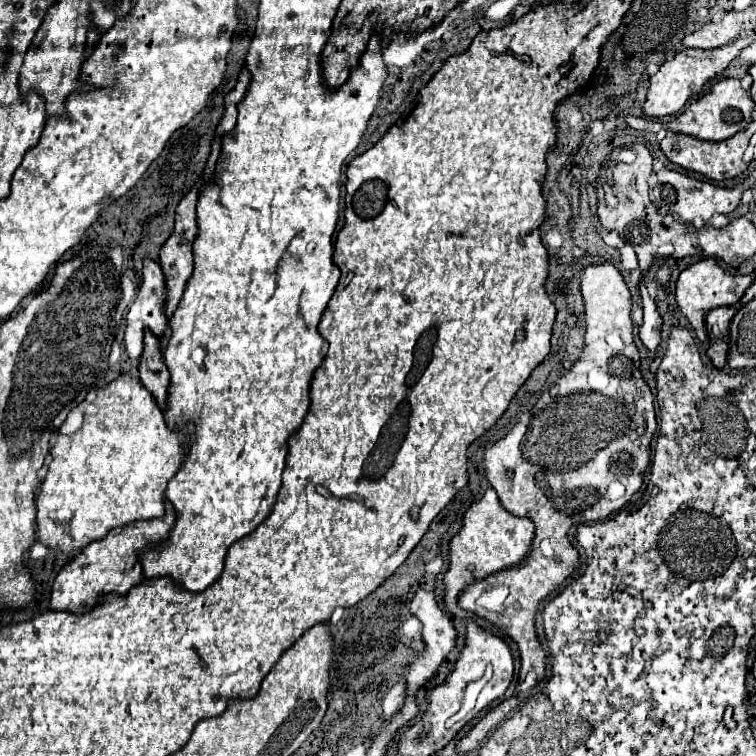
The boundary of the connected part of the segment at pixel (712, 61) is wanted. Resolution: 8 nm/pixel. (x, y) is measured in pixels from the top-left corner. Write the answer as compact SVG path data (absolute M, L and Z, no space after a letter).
M737 40L737 42L721 46L717 50L693 50L693 48L685 48L671 62L663 62L661 68L659 68L659 72L649 78L647 98L641 104L643 114L649 116L649 118L663 118L663 116L677 114L685 106L685 102L689 98L693 98L695 94L701 92L701 88L705 86L705 82L709 82L711 78L719 76L727 68L727 64L745 48L745 44L747 44L745 40Z

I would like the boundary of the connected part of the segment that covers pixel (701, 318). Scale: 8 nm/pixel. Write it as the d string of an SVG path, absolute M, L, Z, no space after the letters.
M705 258L705 260L699 260L697 264L685 268L679 278L677 278L677 290L675 290L675 298L677 298L677 304L679 304L679 310L687 316L689 324L693 326L697 338L701 342L707 342L709 336L705 332L705 316L711 308L717 308L717 306L731 306L731 304L737 304L743 296L743 292L751 286L753 278L751 276L733 276L729 272L725 272L723 268L717 266L717 262L713 258Z

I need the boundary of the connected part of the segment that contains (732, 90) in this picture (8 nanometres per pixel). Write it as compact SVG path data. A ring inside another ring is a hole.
M723 78L715 86L711 86L709 94L703 94L697 100L691 100L689 106L679 114L677 118L677 132L695 136L699 140L727 140L739 130L745 130L745 126L751 122L751 112L755 108L755 102L747 94L747 90L741 88L737 78Z

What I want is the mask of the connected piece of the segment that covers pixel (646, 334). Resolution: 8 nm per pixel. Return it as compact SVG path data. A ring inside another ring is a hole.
M643 294L643 324L639 326L639 338L647 350L655 350L661 342L661 318L651 296Z

